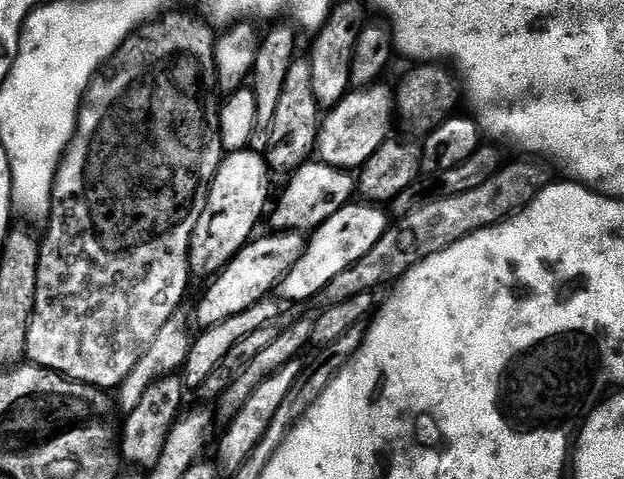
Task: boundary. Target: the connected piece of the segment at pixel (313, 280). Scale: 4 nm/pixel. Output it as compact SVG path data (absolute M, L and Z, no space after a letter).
M349 203L343 205L330 219L311 230L307 238L302 255L294 267L280 281L278 293L281 293L288 301L308 301L316 297L320 292L327 290L342 271L346 271L354 263L358 263L382 239L382 235L388 230L390 217L383 213L381 206L376 203L364 203L356 205Z

